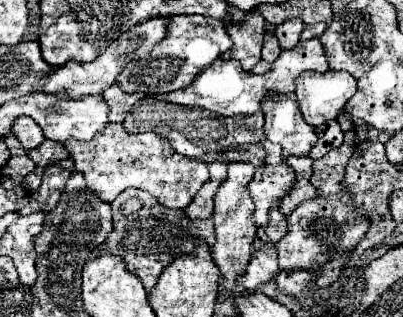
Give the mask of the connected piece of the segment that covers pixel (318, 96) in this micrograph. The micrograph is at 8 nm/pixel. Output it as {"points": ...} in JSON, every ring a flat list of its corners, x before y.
{"points":[[346,71,302,73,296,79,296,97,308,125,324,125,336,119,346,101,356,93,356,81]]}

